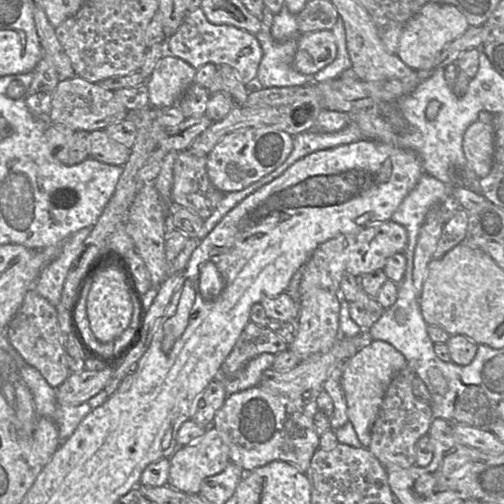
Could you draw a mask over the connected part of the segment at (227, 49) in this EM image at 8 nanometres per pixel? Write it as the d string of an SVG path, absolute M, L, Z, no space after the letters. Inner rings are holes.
M199 8L187 13L183 22L165 42L166 55L172 55L198 69L206 64L228 65L236 69L239 77L250 89L256 89L259 65L263 51L255 34L230 25L211 23Z

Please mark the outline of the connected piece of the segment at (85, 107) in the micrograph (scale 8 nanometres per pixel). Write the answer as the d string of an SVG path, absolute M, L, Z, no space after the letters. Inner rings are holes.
M74 76L57 85L52 97L49 120L50 124L62 125L73 131L90 133L94 130L103 130L108 125L127 119L127 117L129 117L129 111L116 100L114 91Z

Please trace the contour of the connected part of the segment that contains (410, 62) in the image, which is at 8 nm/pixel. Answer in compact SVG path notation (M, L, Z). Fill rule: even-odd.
M427 3L405 23L395 54L413 70L435 69L435 60L440 52L469 27L465 16L456 7Z

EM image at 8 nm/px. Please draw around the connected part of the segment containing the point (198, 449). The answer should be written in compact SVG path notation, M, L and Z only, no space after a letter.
M207 427L205 434L193 443L179 447L170 457L168 486L185 494L199 494L205 478L222 472L231 462L228 437L213 427Z

